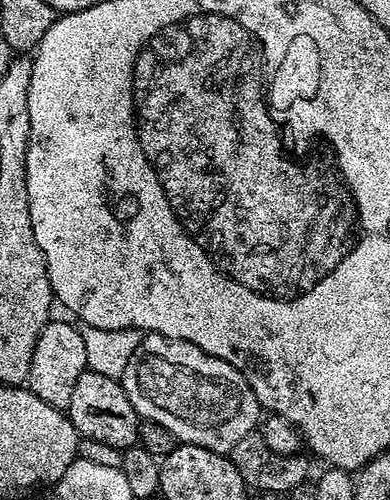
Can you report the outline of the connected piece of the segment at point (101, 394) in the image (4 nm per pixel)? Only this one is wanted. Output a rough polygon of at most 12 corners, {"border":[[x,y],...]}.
{"border":[[92,369],[65,412],[80,438],[120,451],[139,412],[122,384]]}

